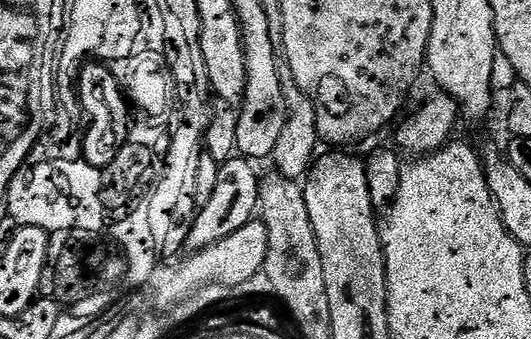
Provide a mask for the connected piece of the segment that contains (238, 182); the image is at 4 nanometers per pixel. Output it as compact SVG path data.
M233 157L220 163L218 169L218 185L214 185L214 194L204 207L199 208L190 229L187 250L195 253L230 237L230 233L238 233L246 224L257 218L260 206L261 176L251 162L243 157Z

